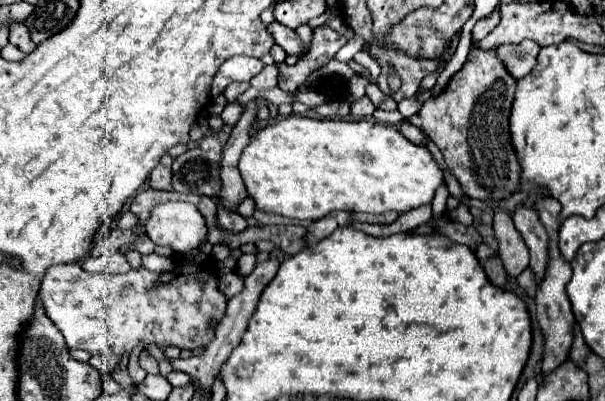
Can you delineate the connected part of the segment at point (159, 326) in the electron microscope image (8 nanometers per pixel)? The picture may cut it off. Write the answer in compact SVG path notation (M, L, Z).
M208 259L206 263L192 267L178 265L174 271L168 273L152 273L146 267L140 267L124 275L90 275L76 263L52 265L42 279L38 295L46 309L46 315L62 331L70 349L84 349L92 355L116 353L122 357L142 341L144 347L156 343L160 347L176 345L180 349L192 351L198 347L206 347L214 339L216 327L226 315L228 297L218 289L218 277L212 263L214 261Z

